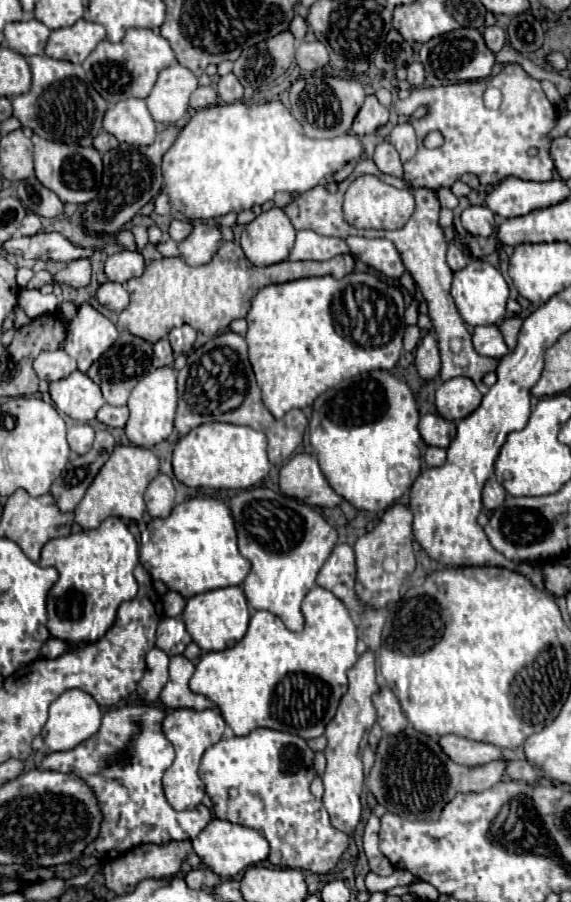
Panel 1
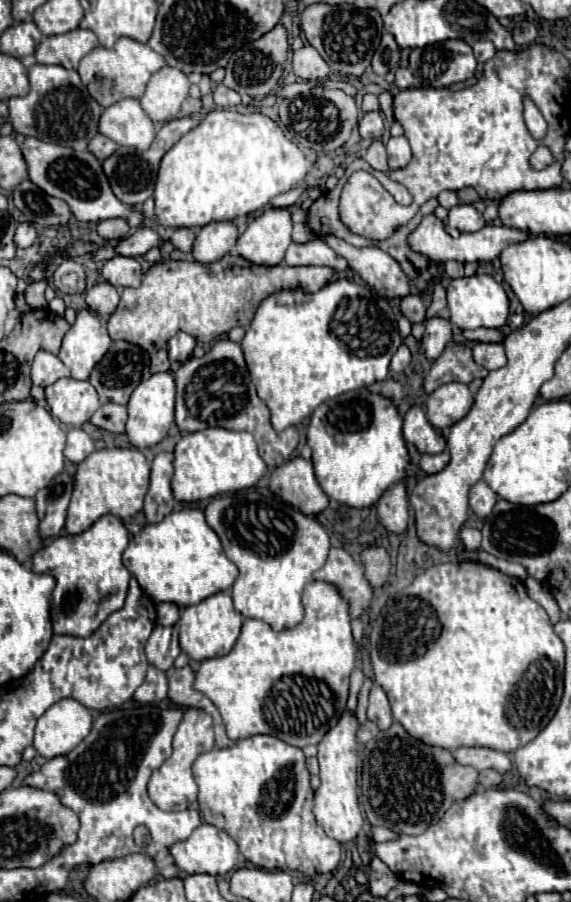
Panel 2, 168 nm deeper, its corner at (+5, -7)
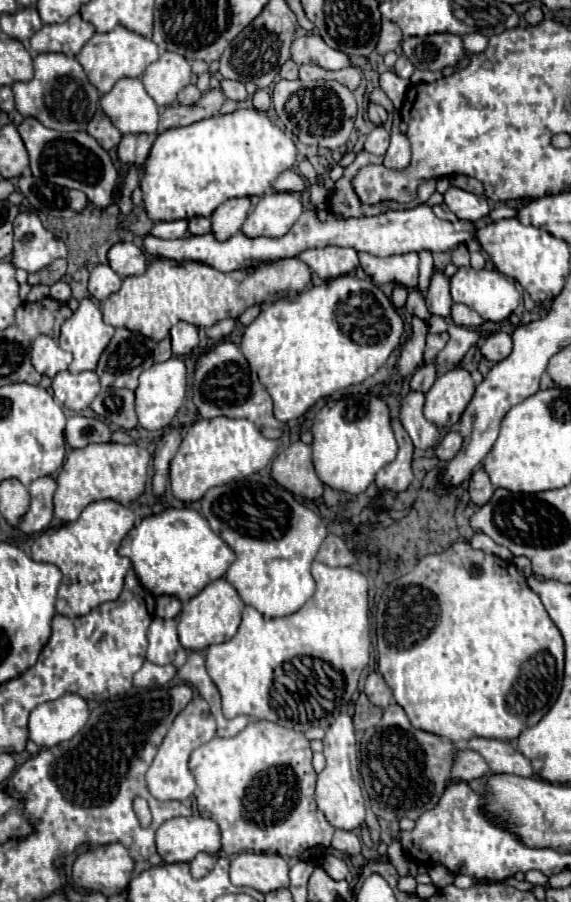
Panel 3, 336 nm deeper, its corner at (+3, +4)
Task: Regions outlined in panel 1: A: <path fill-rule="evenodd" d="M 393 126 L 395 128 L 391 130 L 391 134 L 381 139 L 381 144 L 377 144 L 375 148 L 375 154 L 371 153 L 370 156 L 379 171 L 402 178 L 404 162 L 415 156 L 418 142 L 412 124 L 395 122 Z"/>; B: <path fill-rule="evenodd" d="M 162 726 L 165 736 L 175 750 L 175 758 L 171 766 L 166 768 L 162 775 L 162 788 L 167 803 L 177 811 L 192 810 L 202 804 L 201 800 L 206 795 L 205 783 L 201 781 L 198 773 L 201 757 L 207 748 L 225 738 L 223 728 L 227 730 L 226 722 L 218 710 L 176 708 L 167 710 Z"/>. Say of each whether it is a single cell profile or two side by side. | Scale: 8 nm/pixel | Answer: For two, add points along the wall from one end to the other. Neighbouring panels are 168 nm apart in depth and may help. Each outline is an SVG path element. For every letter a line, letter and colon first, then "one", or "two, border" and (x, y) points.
A: two, border (383, 139), (391, 144), (403, 162)
B: one

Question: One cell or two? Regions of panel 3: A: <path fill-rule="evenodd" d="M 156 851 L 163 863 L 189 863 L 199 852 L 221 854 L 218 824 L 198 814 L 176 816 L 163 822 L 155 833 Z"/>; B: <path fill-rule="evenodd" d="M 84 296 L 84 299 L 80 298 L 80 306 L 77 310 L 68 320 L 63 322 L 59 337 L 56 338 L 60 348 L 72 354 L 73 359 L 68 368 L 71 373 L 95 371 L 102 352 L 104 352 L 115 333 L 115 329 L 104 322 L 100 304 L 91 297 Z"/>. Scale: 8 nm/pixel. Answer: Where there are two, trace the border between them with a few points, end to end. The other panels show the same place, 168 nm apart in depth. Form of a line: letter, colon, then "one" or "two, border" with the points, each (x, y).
A: one
B: one

